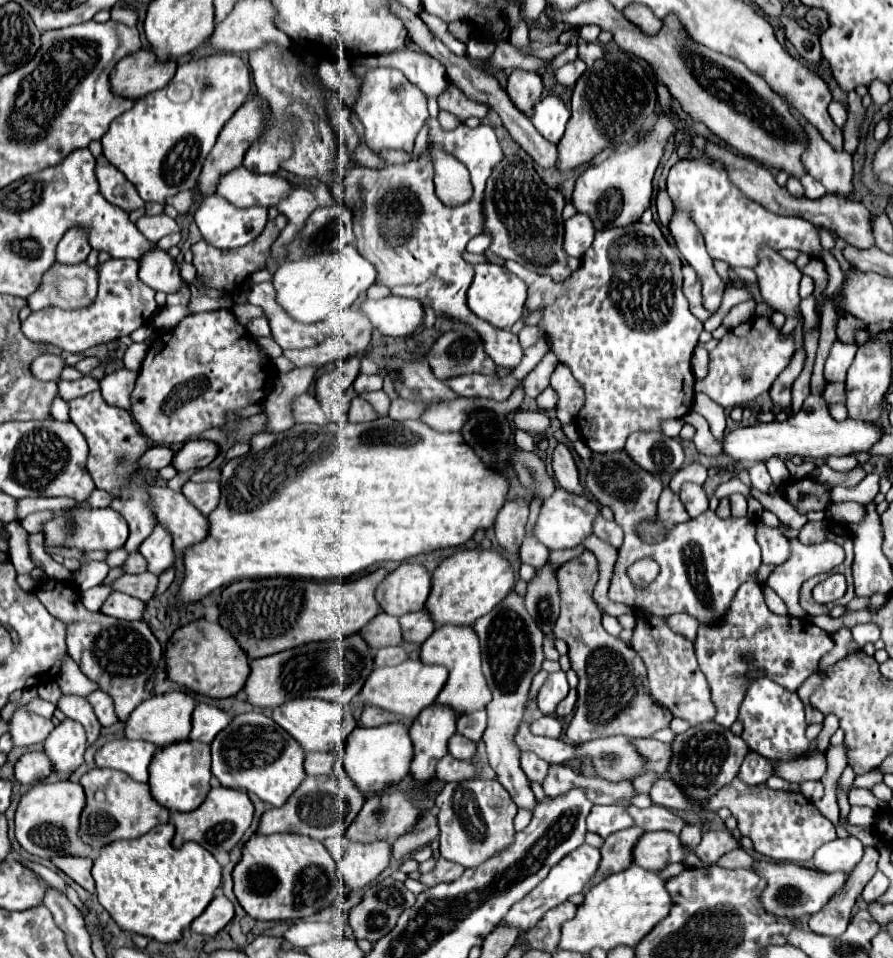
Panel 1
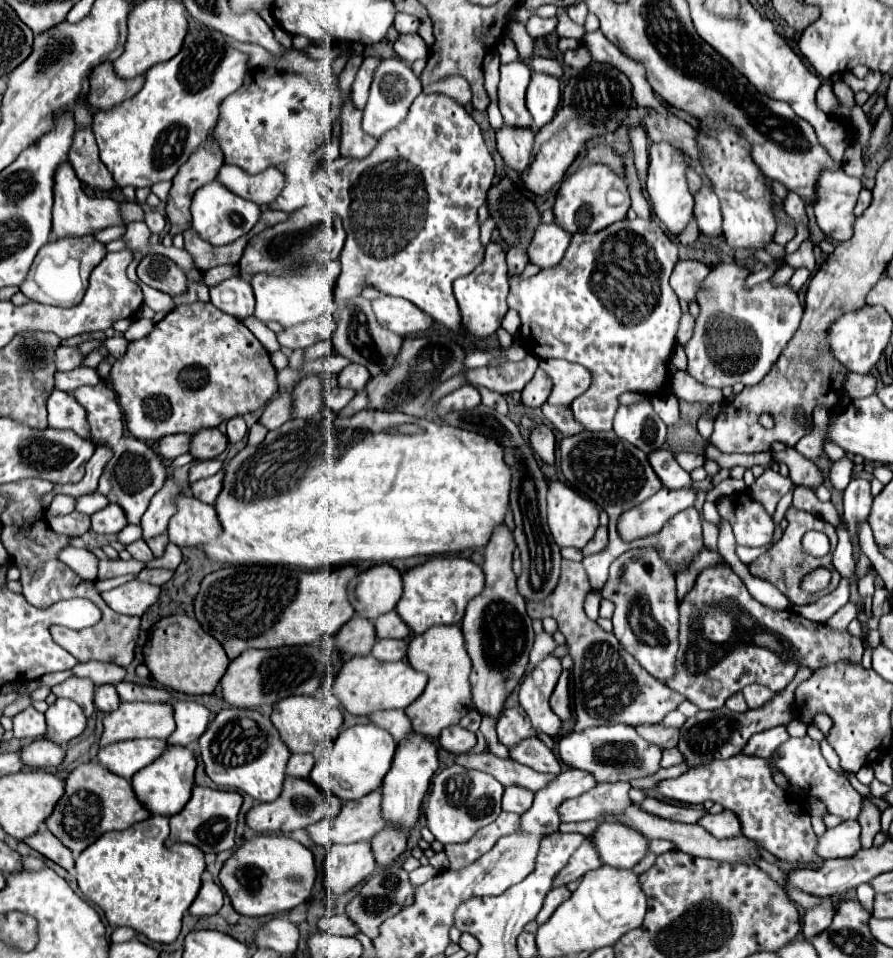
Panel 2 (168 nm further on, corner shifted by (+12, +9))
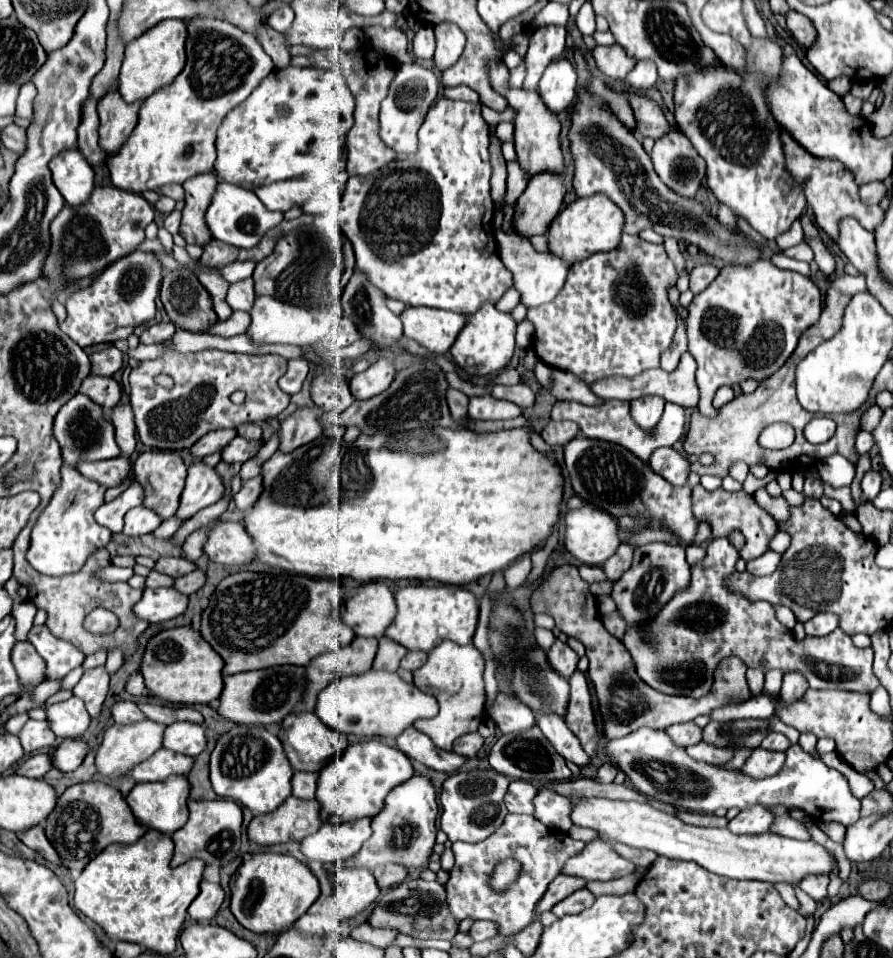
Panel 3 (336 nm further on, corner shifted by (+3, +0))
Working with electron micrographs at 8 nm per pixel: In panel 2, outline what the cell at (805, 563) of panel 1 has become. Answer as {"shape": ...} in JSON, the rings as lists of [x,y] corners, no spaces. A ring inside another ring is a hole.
{"shape":[[[809,531],[803,537],[803,549],[815,557],[823,557],[829,553],[829,539],[819,531]]]}

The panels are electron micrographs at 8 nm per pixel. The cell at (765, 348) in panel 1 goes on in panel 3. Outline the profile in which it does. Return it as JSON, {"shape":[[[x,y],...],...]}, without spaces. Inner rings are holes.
{"shape":[[[758,260],[750,266],[724,266],[712,286],[694,296],[688,308],[688,350],[698,362],[696,382],[700,388],[700,404],[708,404],[720,386],[734,386],[744,380],[764,382],[776,374],[794,352],[800,334],[818,322],[820,312],[820,290],[808,276],[780,270],[768,260]]]}

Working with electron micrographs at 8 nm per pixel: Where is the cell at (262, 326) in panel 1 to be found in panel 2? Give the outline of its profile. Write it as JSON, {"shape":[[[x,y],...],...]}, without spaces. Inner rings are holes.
{"shape":[[[231,277],[215,287],[209,289],[210,301],[237,319],[245,319],[253,315],[255,297],[251,293],[251,283],[243,281],[241,277]]]}

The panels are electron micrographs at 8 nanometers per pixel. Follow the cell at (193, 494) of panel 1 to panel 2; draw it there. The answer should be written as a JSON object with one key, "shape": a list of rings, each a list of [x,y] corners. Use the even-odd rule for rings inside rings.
{"shape":[[[217,473],[215,477],[207,477],[203,481],[191,483],[191,493],[203,503],[215,503],[221,489],[223,489],[223,473]]]}

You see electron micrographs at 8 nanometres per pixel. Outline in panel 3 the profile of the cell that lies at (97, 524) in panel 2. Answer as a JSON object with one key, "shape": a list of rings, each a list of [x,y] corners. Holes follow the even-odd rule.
{"shape":[[[136,506],[130,512],[126,512],[122,534],[124,536],[144,536],[144,534],[150,534],[152,530],[156,530],[160,526],[160,522],[162,520],[152,510],[148,510],[144,506]]]}

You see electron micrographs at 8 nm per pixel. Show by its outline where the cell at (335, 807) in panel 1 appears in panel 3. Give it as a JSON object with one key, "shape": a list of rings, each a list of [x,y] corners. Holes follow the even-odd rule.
{"shape":[[[290,796],[280,810],[272,814],[254,816],[248,824],[250,842],[260,846],[272,846],[290,840],[304,840],[322,826],[320,804],[316,800],[300,800]]]}

